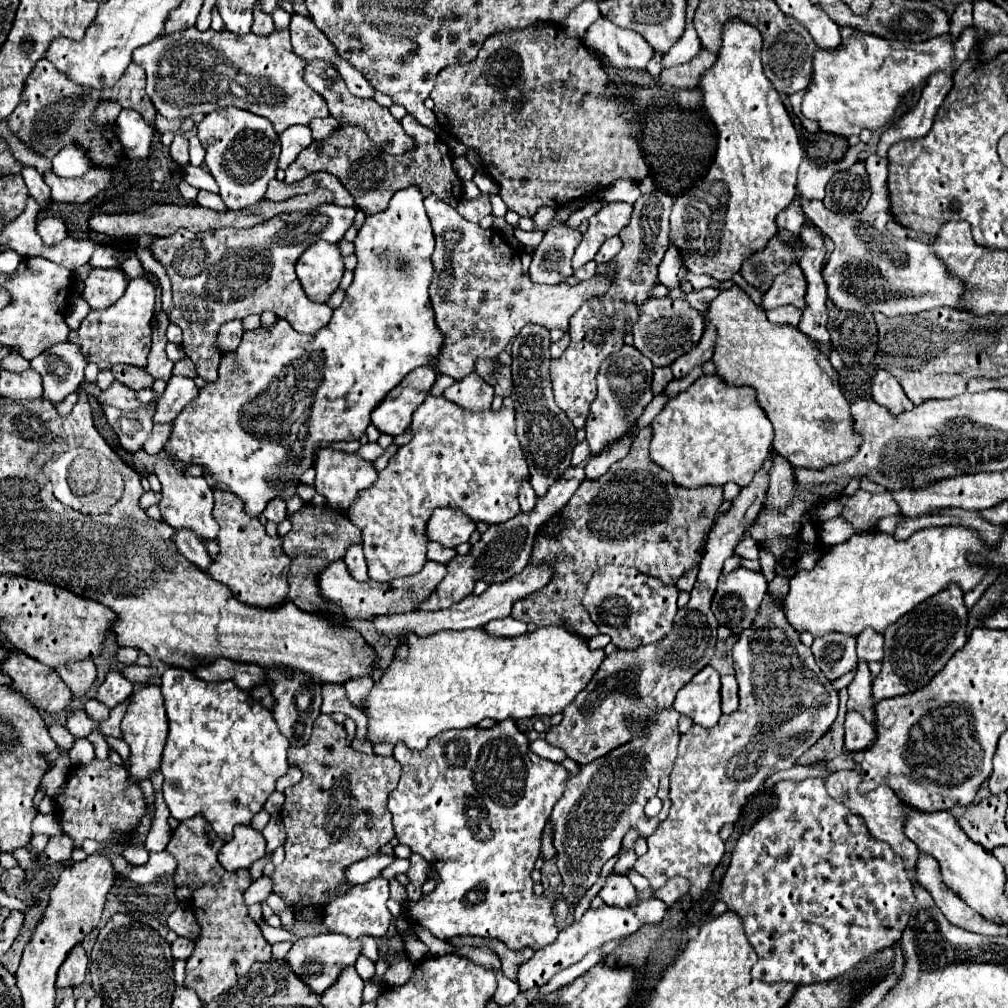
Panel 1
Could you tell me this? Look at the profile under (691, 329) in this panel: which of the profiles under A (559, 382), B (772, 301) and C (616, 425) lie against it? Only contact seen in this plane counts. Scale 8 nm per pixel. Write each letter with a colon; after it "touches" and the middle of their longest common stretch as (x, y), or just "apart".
A: touches (639, 313)
B: apart
C: touches (644, 355)

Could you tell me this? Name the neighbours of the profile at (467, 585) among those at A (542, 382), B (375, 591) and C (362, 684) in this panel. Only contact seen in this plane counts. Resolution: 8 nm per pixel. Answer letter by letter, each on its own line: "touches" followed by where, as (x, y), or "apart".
A: touches (556, 482)
B: touches (433, 589)
C: apart

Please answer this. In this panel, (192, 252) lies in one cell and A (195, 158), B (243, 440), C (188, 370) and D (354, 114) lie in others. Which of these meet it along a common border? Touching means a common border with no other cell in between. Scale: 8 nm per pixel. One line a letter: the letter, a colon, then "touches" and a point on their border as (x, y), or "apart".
A: apart
B: touches (302, 332)
C: touches (193, 362)
D: apart

